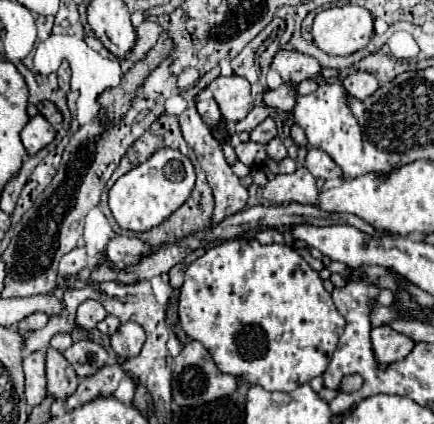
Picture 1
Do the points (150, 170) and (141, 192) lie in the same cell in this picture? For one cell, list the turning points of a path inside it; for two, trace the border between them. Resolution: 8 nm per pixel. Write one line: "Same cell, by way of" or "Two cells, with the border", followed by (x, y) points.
Same cell, by way of (154, 184)

